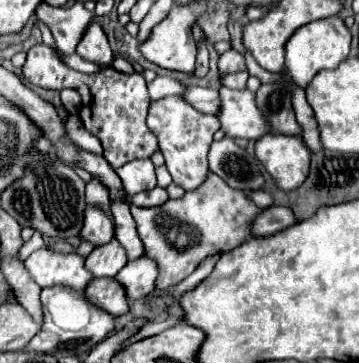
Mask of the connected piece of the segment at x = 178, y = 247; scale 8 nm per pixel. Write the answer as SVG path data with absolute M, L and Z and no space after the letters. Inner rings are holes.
M208 173L206 181L194 191L186 191L180 199L168 199L162 207L134 207L132 217L136 231L144 243L144 255L156 259L158 279L156 289L168 289L188 277L198 263L212 255L238 247L248 239L248 227L260 209L240 189L232 189L216 173Z

